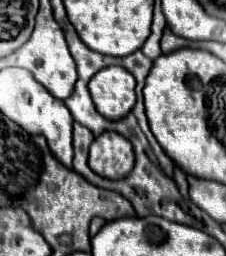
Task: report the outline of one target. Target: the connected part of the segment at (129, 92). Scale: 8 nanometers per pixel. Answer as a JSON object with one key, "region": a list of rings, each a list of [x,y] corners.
{"region":[[[123,67],[101,69],[91,81],[89,91],[97,111],[105,119],[123,119],[135,107],[135,79]]]}

